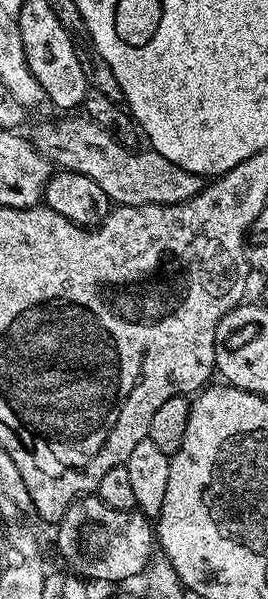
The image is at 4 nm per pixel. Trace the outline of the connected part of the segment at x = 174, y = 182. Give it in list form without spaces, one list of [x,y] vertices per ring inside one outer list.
[[[62,117],[59,123],[40,124],[32,134],[32,142],[51,164],[92,177],[92,181],[108,193],[111,204],[123,207],[176,205],[196,197],[196,193],[202,191],[203,176],[188,173],[188,169],[180,169],[180,165],[172,165],[168,157],[160,157],[160,153],[155,151],[124,146],[88,117],[70,118],[74,117]]]

